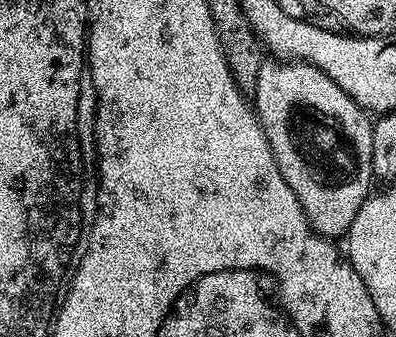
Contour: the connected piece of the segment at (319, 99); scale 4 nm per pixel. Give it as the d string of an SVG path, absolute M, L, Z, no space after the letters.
M269 58L262 63L251 103L271 146L271 154L275 154L279 172L287 178L287 186L295 190L309 225L321 236L344 237L351 222L355 222L355 214L359 214L359 206L363 206L374 187L372 184L375 184L371 166L373 120L370 113L360 108L347 90L335 86L335 82L331 82L331 78L327 78L327 74L323 74L323 70L314 64L281 58Z

